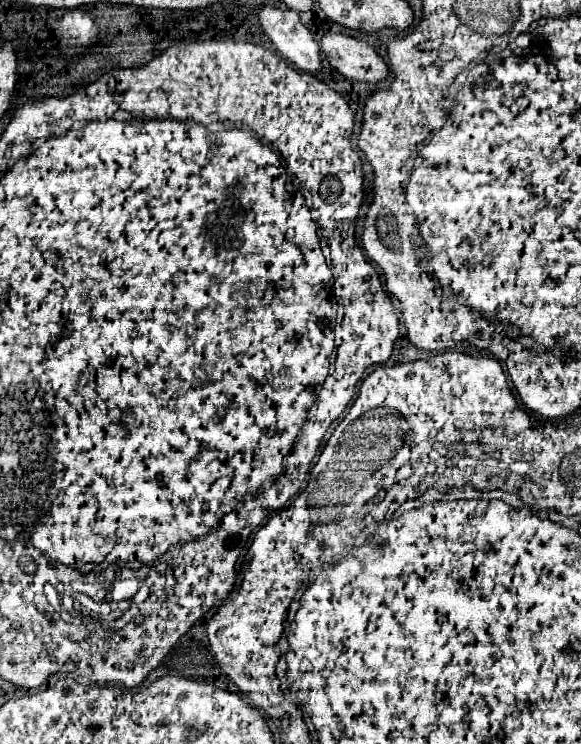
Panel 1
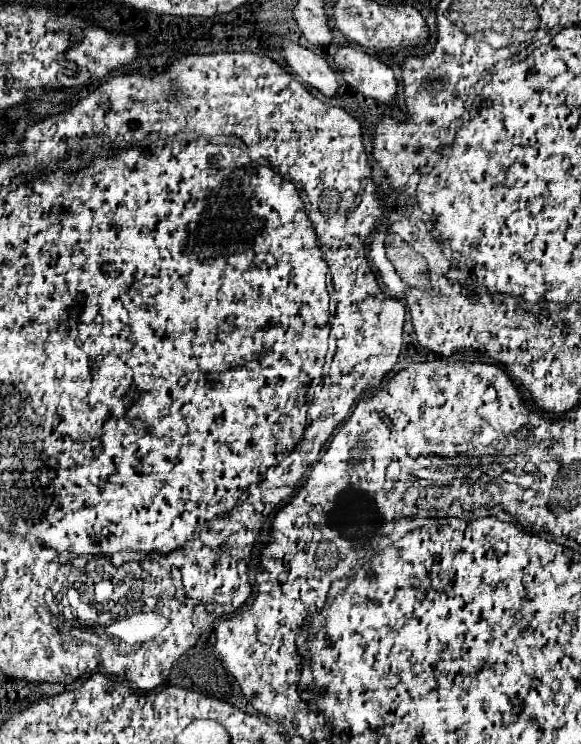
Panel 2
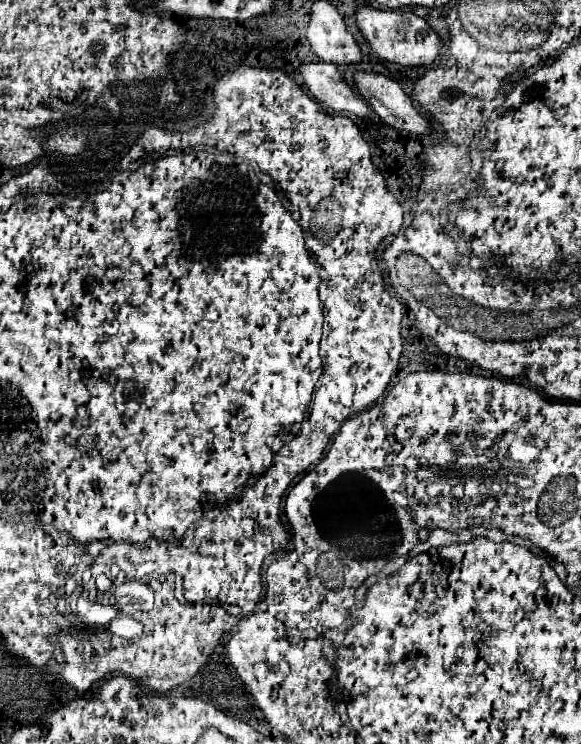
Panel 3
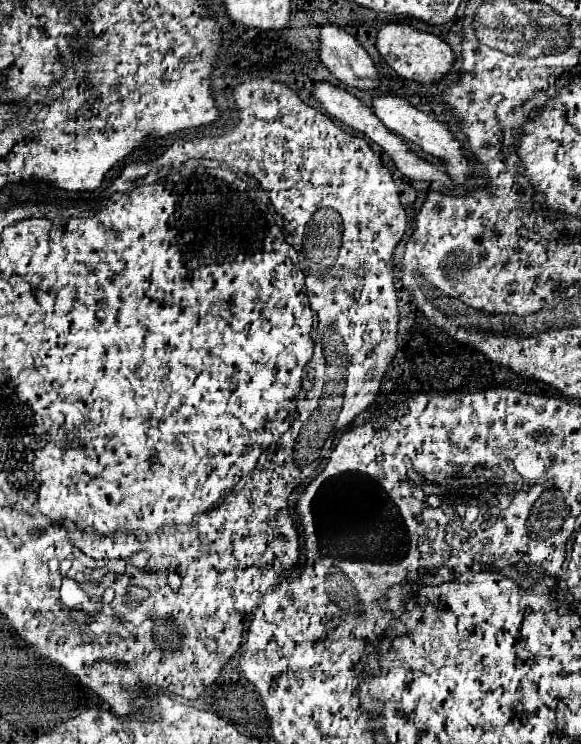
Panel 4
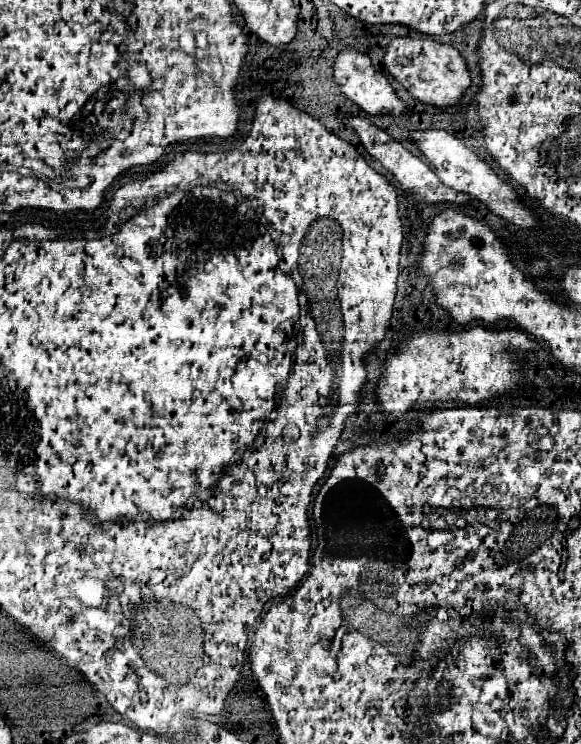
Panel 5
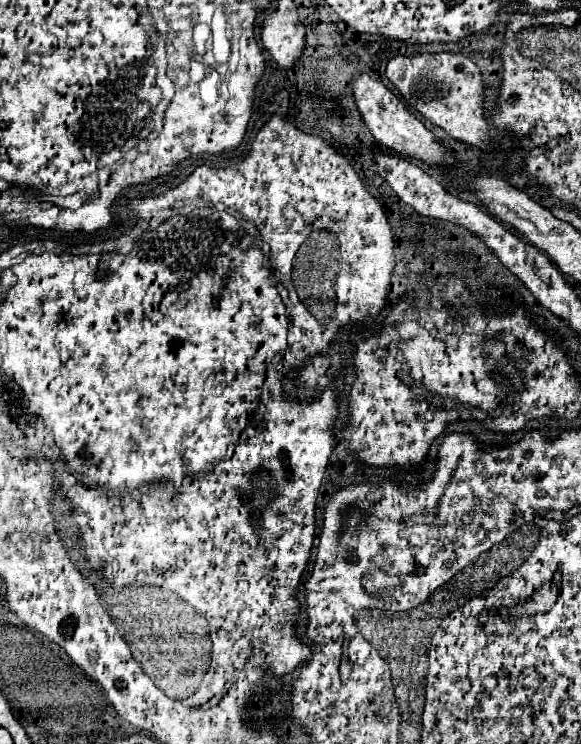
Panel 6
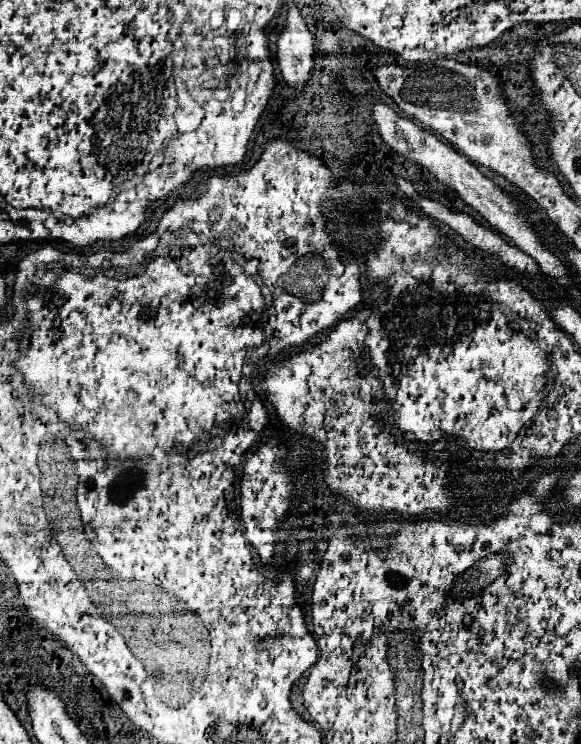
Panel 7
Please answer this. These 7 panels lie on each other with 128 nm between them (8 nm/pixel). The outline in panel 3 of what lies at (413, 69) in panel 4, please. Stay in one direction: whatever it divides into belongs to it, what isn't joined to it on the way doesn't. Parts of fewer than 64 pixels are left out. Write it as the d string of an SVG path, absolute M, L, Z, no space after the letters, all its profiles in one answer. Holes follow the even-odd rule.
M358 8L356 12L356 22L364 38L368 40L370 48L384 60L396 62L402 66L428 66L432 64L442 50L442 40L440 36L414 12L406 10L376 10L376 8Z

